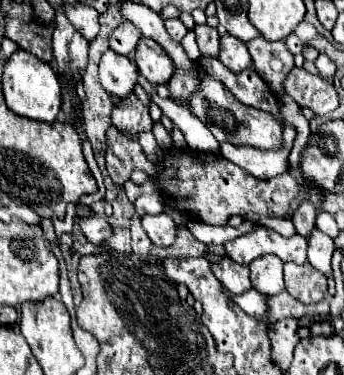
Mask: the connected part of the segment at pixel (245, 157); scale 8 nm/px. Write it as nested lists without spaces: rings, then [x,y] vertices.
[[[285,125],[285,147],[281,151],[257,151],[253,147],[233,147],[229,143],[223,143],[221,155],[231,163],[243,167],[247,173],[259,179],[269,179],[287,171],[287,155],[291,151],[295,135],[295,129]]]

